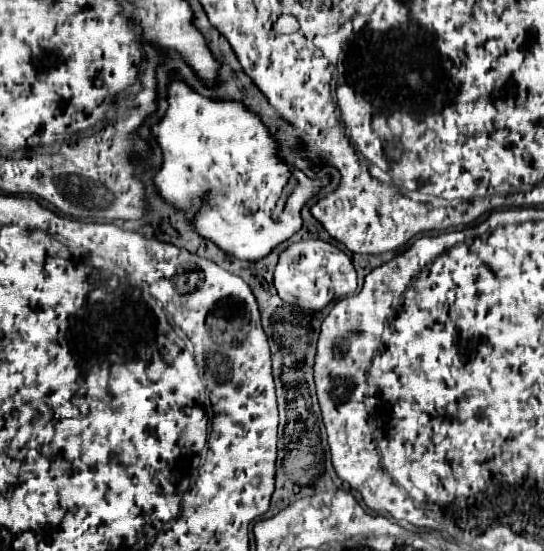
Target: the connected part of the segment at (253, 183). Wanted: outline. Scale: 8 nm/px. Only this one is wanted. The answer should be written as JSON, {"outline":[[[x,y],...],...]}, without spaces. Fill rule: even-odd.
{"outline":[[[179,80],[171,84],[169,110],[165,118],[153,126],[153,132],[163,150],[163,168],[153,172],[161,198],[177,208],[199,208],[201,204],[195,218],[197,232],[239,260],[259,260],[269,254],[273,246],[291,238],[303,224],[303,204],[329,182],[329,178],[311,180],[295,166],[283,164],[275,154],[275,142],[269,130],[241,104],[203,98]]]}

